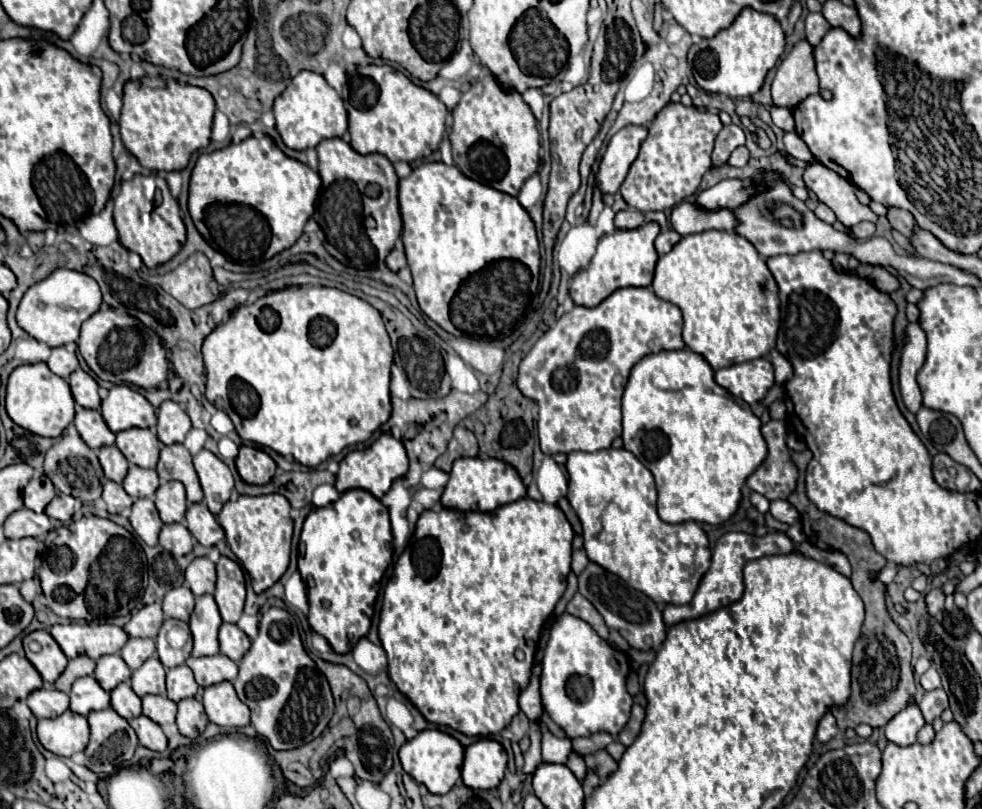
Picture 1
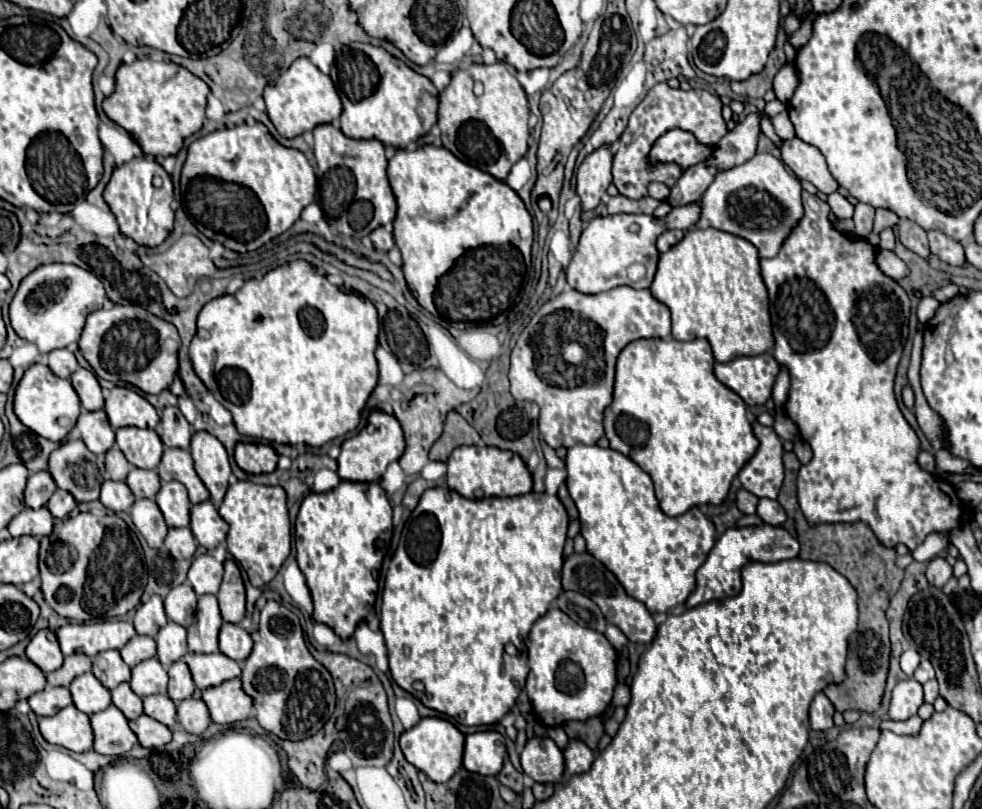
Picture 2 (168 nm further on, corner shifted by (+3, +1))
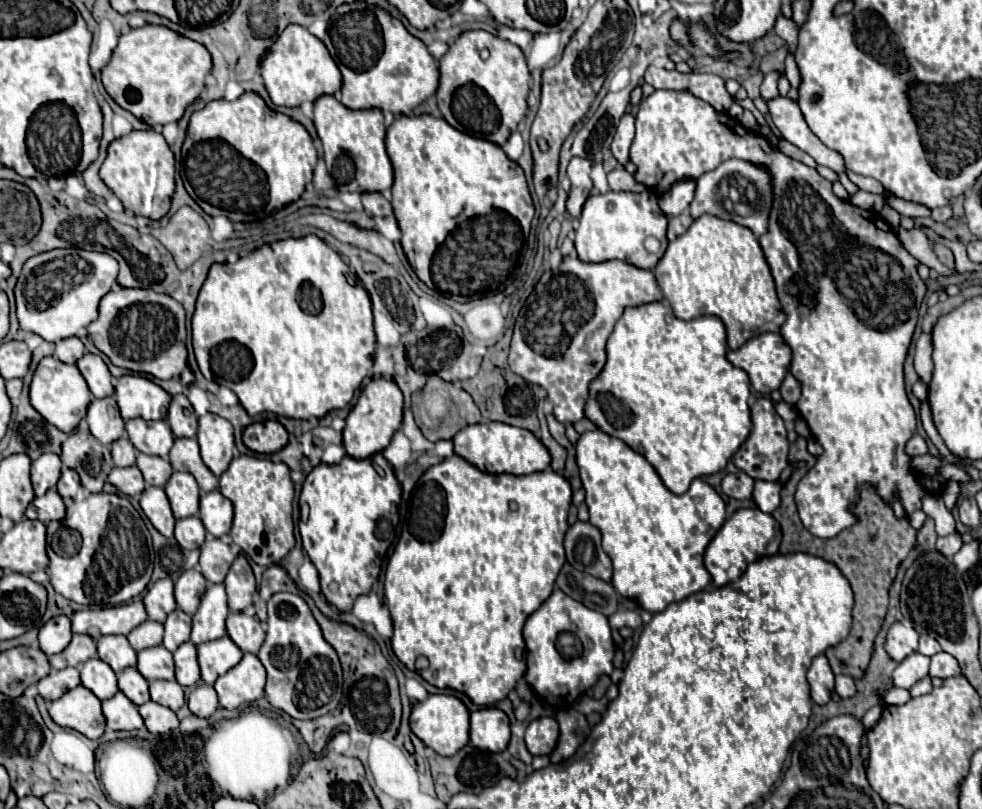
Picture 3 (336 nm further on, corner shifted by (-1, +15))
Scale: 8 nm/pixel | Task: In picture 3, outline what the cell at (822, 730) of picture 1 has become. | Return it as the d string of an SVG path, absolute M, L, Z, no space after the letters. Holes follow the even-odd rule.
M816 657L812 661L812 667L808 669L808 683L810 683L810 695L816 705L826 705L832 699L834 693L834 673L826 661L826 657Z

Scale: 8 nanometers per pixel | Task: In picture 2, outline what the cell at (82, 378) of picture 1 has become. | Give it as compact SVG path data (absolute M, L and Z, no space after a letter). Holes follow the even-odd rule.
M78 369L72 377L70 377L78 397L80 397L80 403L84 409L88 411L98 411L104 407L104 397L102 397L102 387L96 379L96 375L88 369Z

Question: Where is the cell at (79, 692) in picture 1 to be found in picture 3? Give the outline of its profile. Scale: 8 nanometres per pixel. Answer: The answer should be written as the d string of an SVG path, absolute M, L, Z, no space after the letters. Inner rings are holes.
M88 659L80 669L80 679L86 689L90 689L100 701L110 699L118 693L116 675L108 663L102 659Z

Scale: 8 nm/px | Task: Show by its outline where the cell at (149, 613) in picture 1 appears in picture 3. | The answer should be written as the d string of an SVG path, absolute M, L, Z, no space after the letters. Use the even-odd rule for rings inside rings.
M158 579L144 595L144 607L152 621L162 623L168 617L168 613L176 609L172 587L174 587L172 579Z

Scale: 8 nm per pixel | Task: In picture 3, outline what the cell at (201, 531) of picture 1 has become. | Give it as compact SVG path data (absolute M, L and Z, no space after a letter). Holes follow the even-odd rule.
M214 489L200 497L198 517L204 523L208 533L212 533L214 537L224 537L232 527L234 509L232 503L218 489Z

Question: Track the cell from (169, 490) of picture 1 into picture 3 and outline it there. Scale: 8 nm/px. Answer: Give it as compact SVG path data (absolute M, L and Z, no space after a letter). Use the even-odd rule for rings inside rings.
M174 471L164 491L170 499L176 519L192 517L198 513L198 485L190 473Z

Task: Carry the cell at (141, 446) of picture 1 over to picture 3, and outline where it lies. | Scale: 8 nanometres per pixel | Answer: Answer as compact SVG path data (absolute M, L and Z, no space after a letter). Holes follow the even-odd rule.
M132 419L132 421L126 421L126 433L132 445L146 455L166 457L174 443L172 431L164 421Z

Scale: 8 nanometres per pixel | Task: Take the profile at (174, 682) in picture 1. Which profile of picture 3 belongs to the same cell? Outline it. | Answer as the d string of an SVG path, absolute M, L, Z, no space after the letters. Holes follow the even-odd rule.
M192 641L182 643L174 653L176 681L184 687L196 685L200 681L200 667L196 661L196 645Z

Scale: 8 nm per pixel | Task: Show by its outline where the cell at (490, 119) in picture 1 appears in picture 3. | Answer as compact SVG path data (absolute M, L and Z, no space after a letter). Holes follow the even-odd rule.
M468 31L460 35L440 59L440 85L436 91L438 109L448 125L462 133L470 133L502 147L526 117L528 93L530 71L520 47L486 31ZM480 49L488 49L490 57L486 61L480 59Z

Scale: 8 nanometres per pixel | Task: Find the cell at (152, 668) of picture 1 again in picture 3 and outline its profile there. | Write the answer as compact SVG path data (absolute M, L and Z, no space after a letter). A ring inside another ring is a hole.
M156 645L152 649L142 649L138 653L138 671L146 681L156 681L156 679L172 681L174 679L172 653L162 645Z

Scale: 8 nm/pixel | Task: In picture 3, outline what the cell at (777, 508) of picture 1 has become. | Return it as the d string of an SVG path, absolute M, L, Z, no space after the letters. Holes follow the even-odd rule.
M756 481L752 499L756 501L760 511L772 513L780 505L780 487L770 481Z

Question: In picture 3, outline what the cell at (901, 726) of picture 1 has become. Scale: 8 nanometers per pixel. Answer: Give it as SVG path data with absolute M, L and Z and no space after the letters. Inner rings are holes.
M920 653L908 655L904 661L898 663L898 667L892 673L894 687L910 689L916 681L920 681L922 677L928 675L928 665L930 665L930 659L928 657L924 657Z

